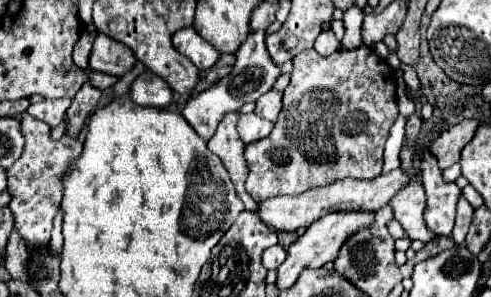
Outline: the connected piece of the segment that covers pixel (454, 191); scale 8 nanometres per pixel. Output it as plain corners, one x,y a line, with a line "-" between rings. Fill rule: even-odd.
437,118
429,134
423,138
421,166
419,166
425,196
427,196
425,222
435,236
451,236
455,214
457,214
457,202
461,198
461,188
455,182
443,180
443,170
437,166
437,158
429,152
431,142
441,134
445,124
447,124
445,118

